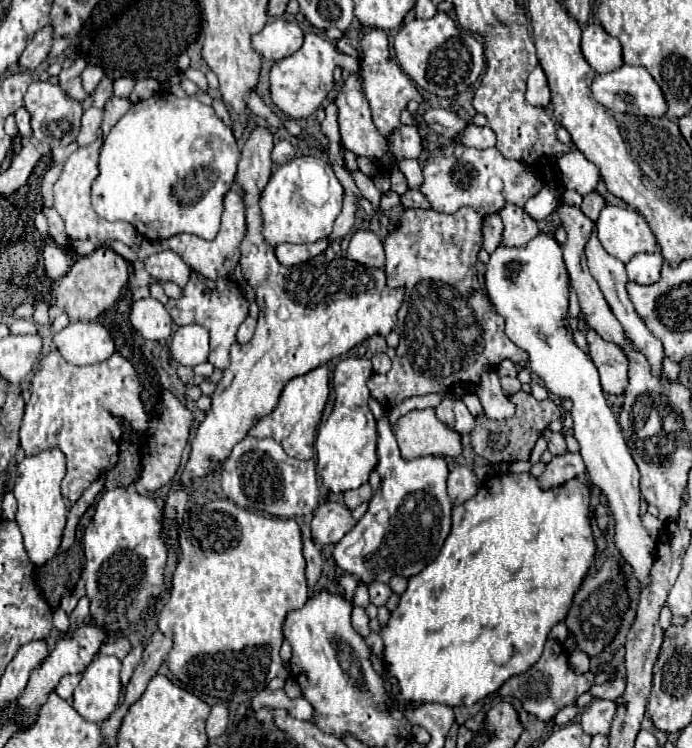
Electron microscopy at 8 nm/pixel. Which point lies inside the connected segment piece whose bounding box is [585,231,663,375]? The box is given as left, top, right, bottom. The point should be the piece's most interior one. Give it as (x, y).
(610, 273)

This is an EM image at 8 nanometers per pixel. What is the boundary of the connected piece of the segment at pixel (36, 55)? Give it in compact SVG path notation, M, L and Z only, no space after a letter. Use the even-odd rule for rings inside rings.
M45 25L43 29L39 29L35 33L35 37L29 41L27 49L23 51L21 59L19 59L19 67L21 69L37 69L49 55L49 49L53 45L53 25Z

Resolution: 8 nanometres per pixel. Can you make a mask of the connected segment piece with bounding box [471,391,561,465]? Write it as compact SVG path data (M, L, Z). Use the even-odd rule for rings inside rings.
M517 391L515 395L511 395L511 403L517 407L513 417L509 417L505 421L495 421L495 419L489 419L489 417L481 415L481 417L475 419L477 423L475 423L475 429L471 431L471 447L475 449L475 453L479 457L487 459L491 465L529 461L531 451L533 451L537 439L541 437L541 431L551 421L561 417L559 407L555 405L553 399L537 401L531 393L525 393L525 391Z

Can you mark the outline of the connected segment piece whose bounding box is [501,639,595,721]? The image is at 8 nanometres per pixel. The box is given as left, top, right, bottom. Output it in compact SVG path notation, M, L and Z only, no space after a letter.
M547 639L545 643L545 651L541 655L541 659L525 673L517 675L517 677L511 677L503 687L501 687L501 695L511 695L511 697L517 697L521 699L523 703L523 709L531 715L535 715L537 719L541 721L551 721L553 715L567 707L567 705L575 705L577 697L587 693L593 685L593 673L587 671L583 675L577 675L569 669L569 663L567 663L567 651L561 643L553 641L553 639Z

